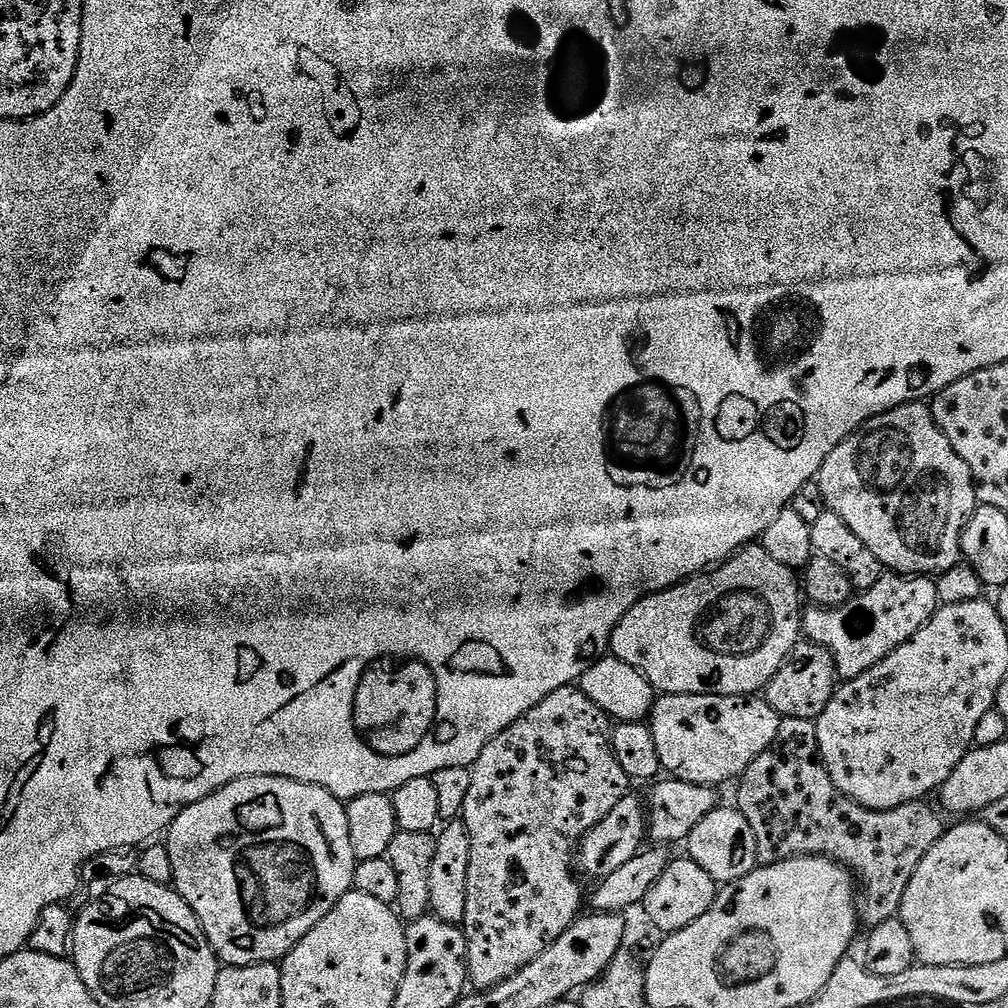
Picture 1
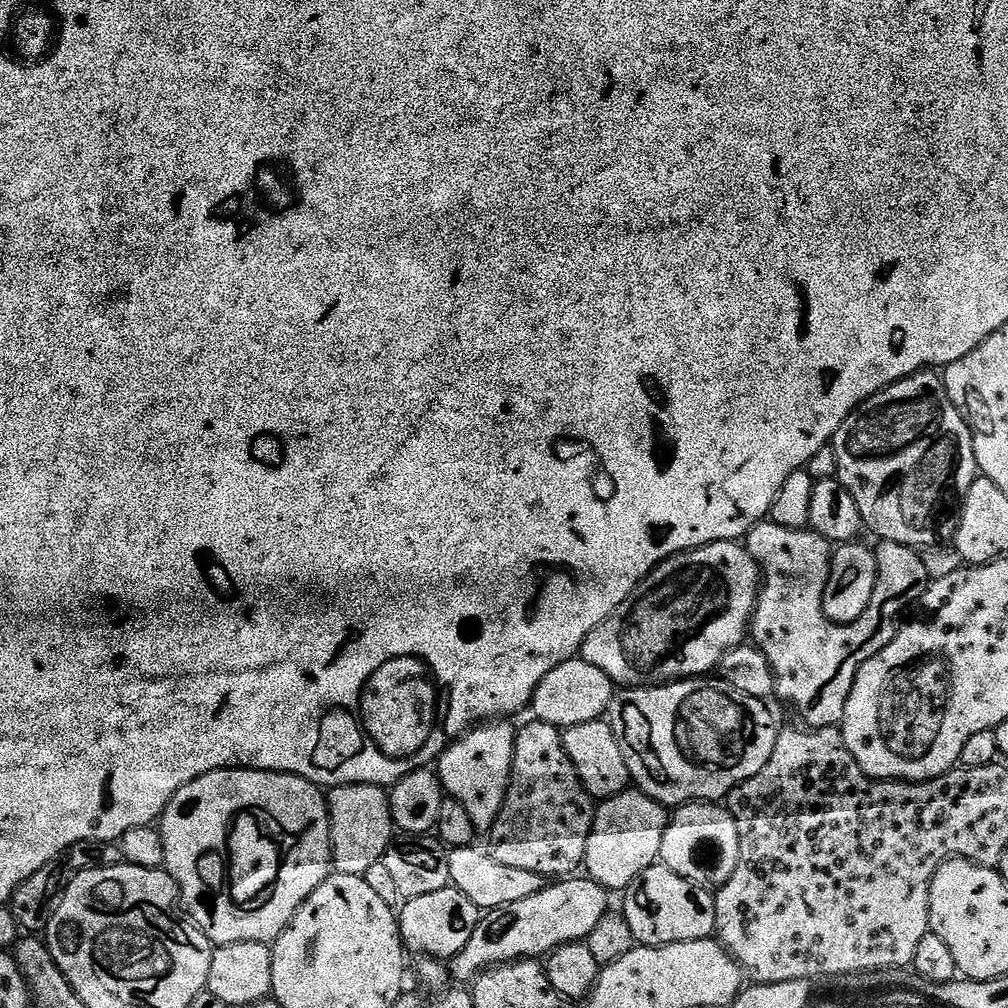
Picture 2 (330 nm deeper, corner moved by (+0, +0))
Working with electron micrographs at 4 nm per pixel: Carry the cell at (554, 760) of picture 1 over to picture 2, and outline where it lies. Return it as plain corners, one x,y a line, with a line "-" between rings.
538,719
531,723
516,734
508,796
490,833
490,851
506,866
534,870
545,878
564,878
584,863
594,797
584,788
566,754
561,729

